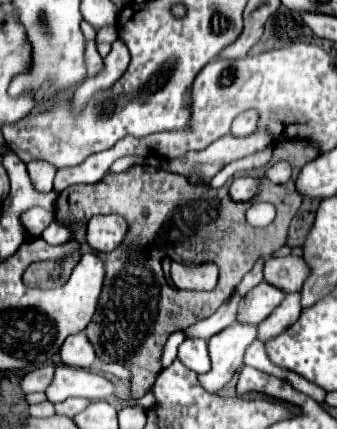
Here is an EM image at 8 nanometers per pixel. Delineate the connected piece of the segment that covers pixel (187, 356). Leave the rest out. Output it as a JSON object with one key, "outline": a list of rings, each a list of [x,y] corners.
{"outline":[[[186,339],[178,347],[178,359],[196,373],[206,373],[210,369],[210,357],[204,339]]]}

